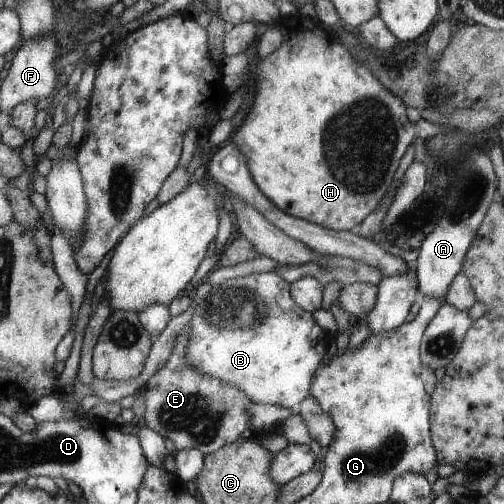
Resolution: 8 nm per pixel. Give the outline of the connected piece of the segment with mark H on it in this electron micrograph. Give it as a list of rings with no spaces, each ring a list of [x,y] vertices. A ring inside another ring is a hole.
[[[299,11],[292,16],[280,16],[274,27],[277,27],[283,36],[281,46],[272,54],[258,60],[259,77],[256,85],[258,88],[253,104],[244,121],[238,122],[228,140],[244,152],[254,182],[279,209],[282,209],[286,214],[307,220],[312,224],[319,224],[327,229],[349,231],[356,224],[360,224],[378,206],[380,198],[388,191],[388,186],[390,186],[392,178],[394,178],[394,172],[398,170],[400,158],[404,156],[404,152],[408,150],[412,140],[420,136],[429,140],[433,136],[455,133],[458,130],[447,125],[439,126],[433,124],[423,118],[413,123],[408,118],[407,104],[387,88],[368,66],[358,62],[342,43],[336,41],[335,34],[331,33],[330,28],[327,29],[327,26],[323,24],[323,21],[314,20],[312,17],[305,16]]]

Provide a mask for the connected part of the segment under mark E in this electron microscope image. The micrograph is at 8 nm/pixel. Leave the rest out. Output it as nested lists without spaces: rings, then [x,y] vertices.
[[[188,324],[178,334],[169,360],[144,386],[146,412],[143,424],[172,440],[177,451],[194,447],[206,456],[237,441],[240,434],[249,428],[247,408],[252,402],[239,387],[200,374],[185,362],[190,333]]]

